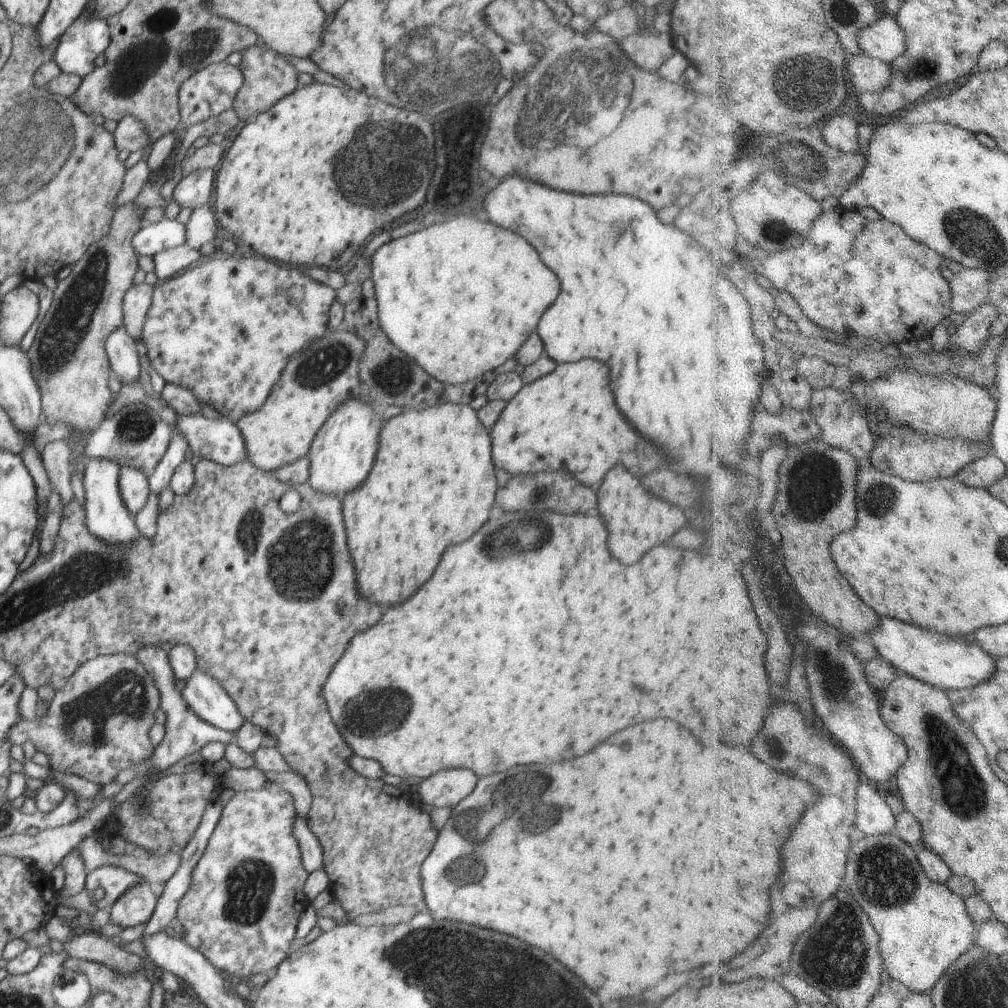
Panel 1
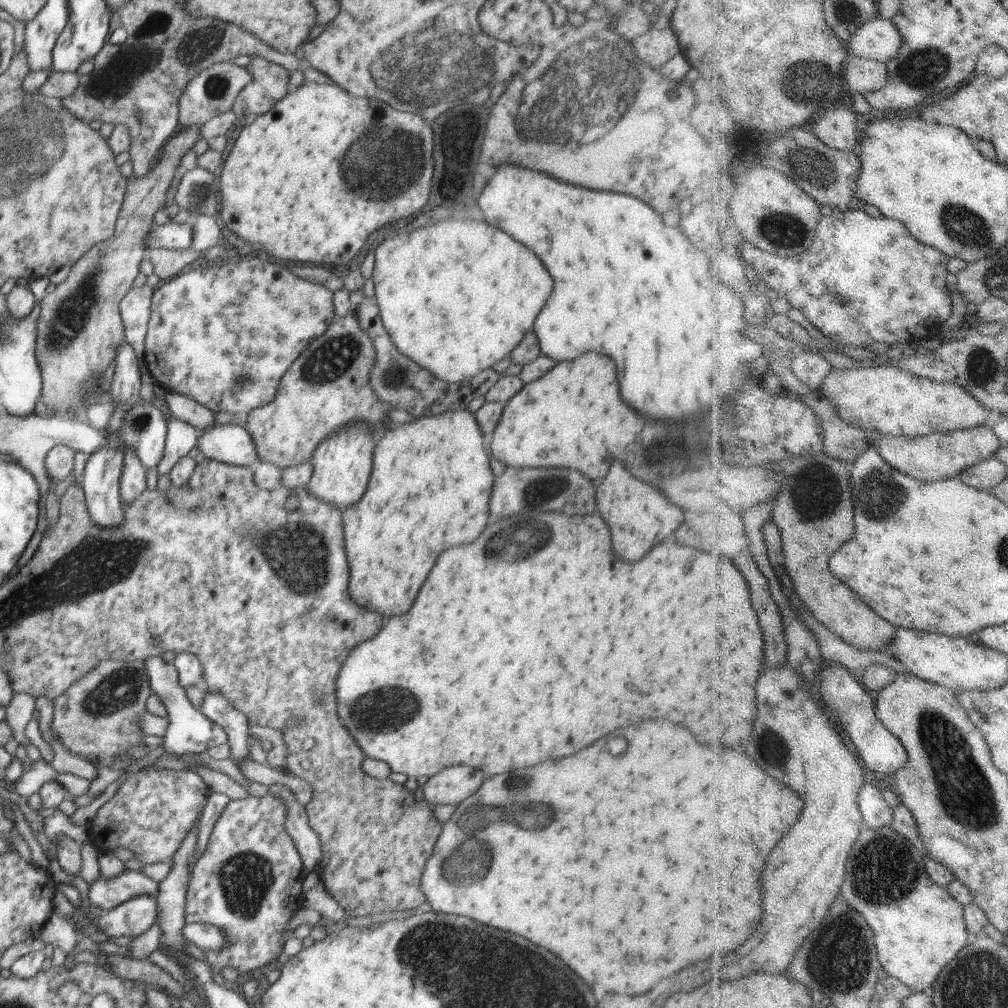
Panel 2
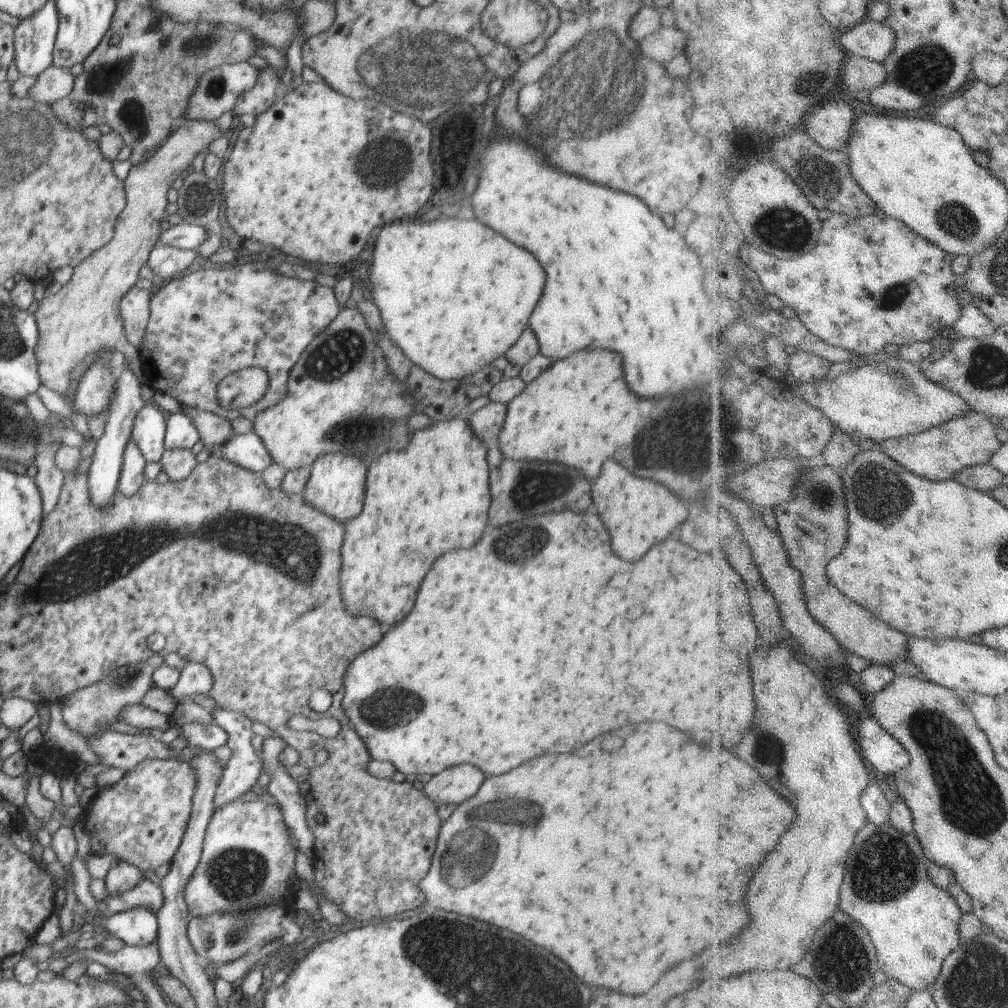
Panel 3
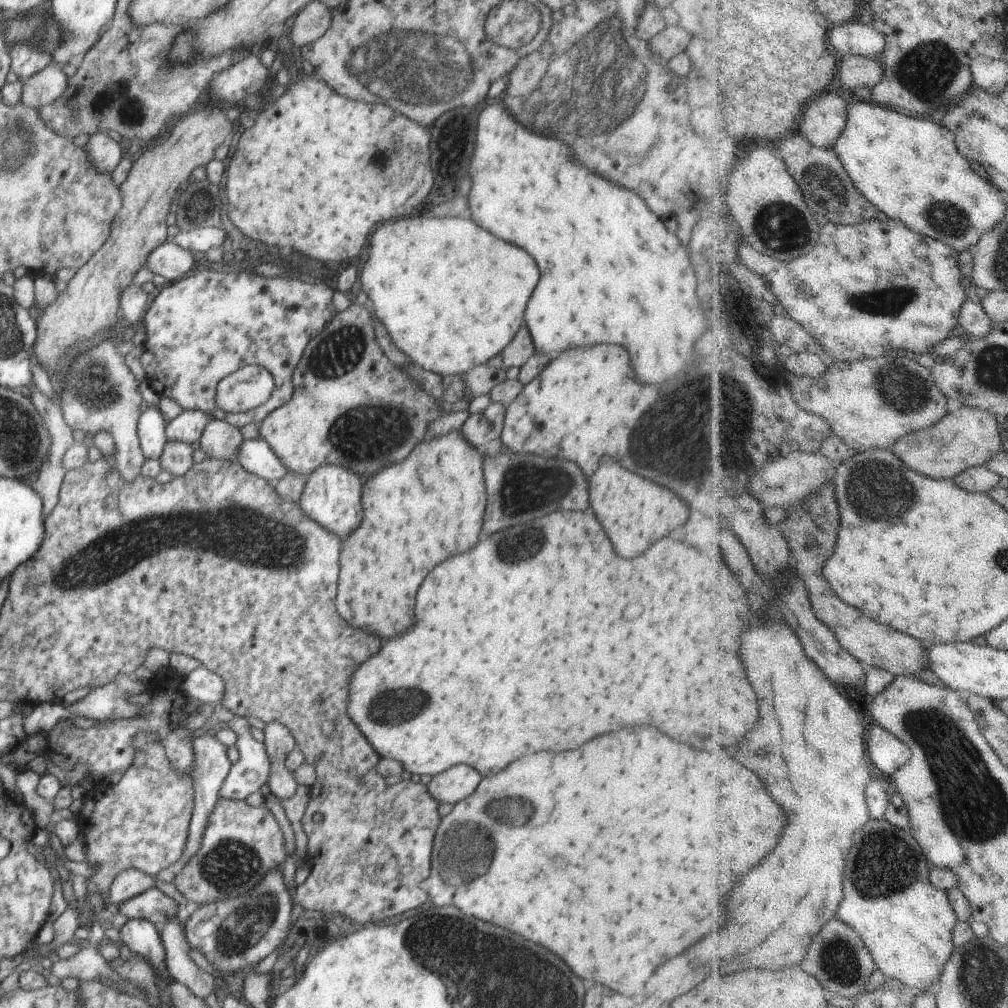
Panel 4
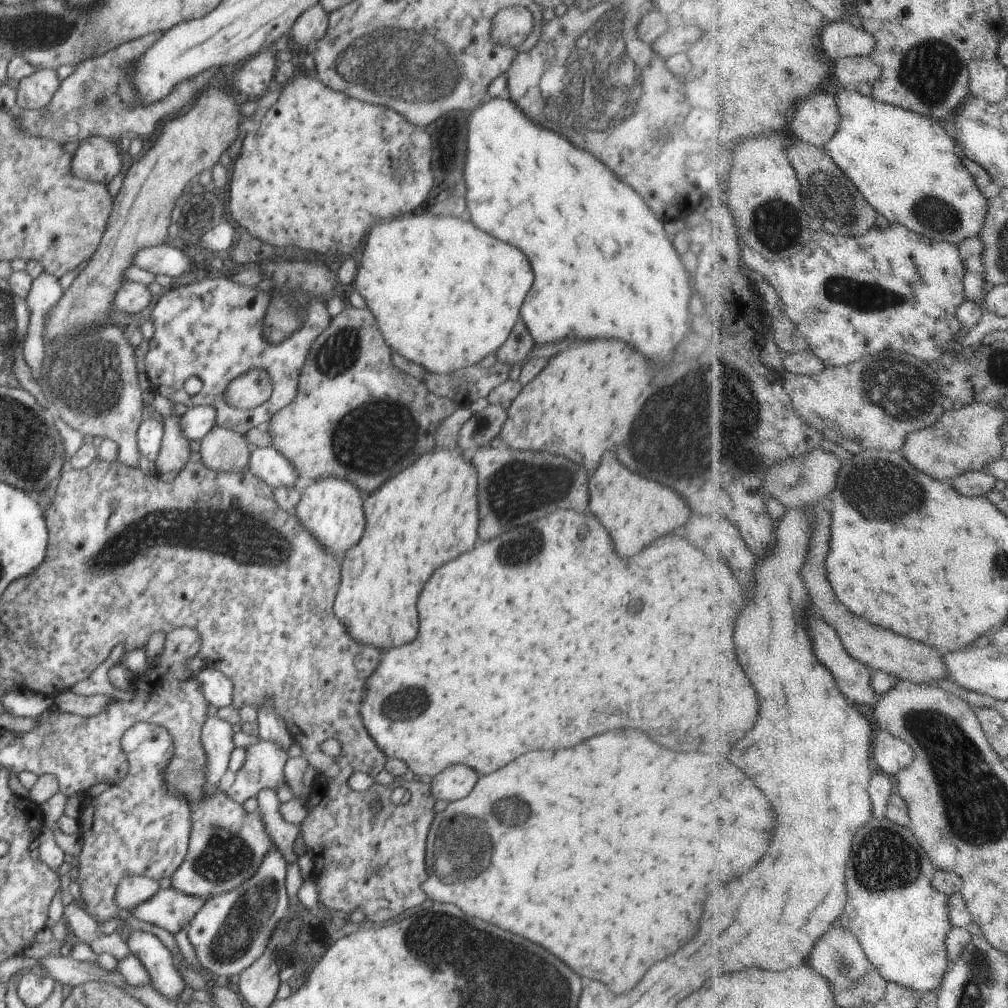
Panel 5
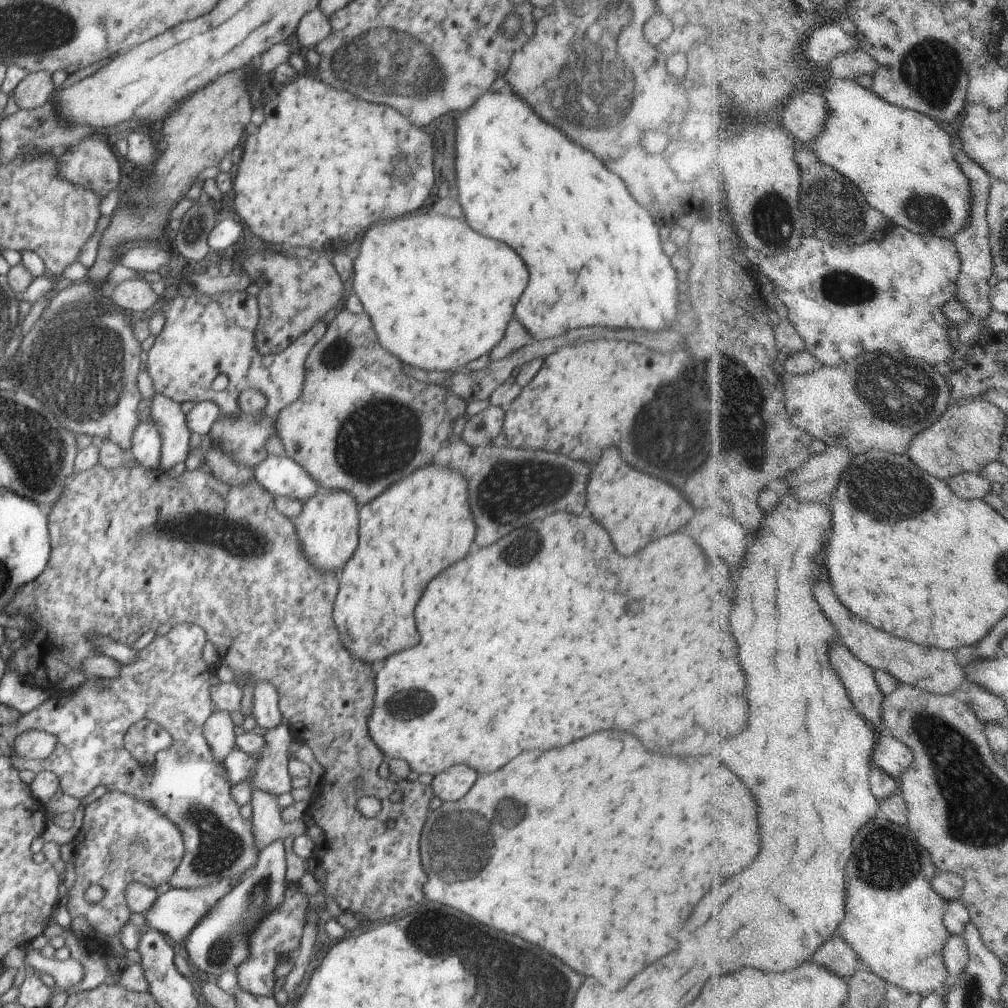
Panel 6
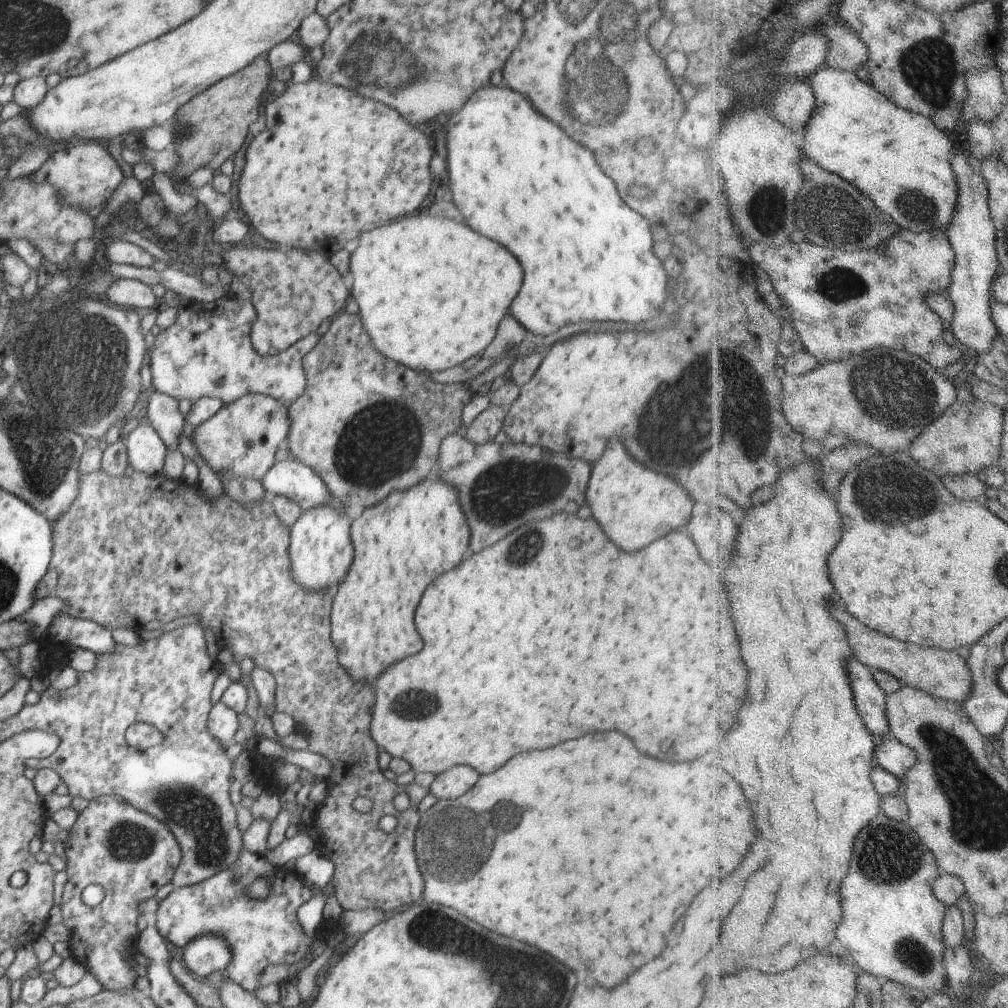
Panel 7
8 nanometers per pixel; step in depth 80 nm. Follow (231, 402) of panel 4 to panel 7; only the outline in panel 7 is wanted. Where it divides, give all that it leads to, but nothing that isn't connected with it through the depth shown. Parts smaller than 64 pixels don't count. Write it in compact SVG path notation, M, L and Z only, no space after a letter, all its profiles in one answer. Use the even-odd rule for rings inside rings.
M249 393L238 401L228 405L224 404L223 408L216 412L212 418L195 427L191 440L202 460L210 465L210 468L219 474L219 477L262 482L263 477L276 464L276 452L285 446L289 434L288 426L285 423L285 421L288 422L288 418L288 408L282 401L275 400L270 396Z

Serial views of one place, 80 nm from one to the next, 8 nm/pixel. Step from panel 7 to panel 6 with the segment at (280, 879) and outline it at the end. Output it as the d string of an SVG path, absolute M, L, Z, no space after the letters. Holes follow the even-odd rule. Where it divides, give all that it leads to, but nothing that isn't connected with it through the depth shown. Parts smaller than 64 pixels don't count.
M224 879L220 882L193 889L169 889L168 892L157 896L154 904L146 914L146 924L150 929L159 930L181 944L186 942L187 936L194 927L226 896L239 882ZM286 882L284 896L279 907L271 910L263 916L254 928L247 934L248 956L244 963L237 968L237 986L240 990L256 997L269 998L273 996L272 988L275 984L273 978L274 967L282 954L286 953L294 957L300 946L302 929L306 920L309 895L300 892L299 884Z

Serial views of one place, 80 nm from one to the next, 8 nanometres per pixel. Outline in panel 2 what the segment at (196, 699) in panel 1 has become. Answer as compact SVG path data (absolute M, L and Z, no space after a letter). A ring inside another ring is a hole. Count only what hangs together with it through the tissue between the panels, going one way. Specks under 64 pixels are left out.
M208 690L206 692L201 711L206 718L226 731L227 743L231 748L231 759L238 765L239 762L236 760L244 759L246 756L251 757L248 734L251 722L244 713L236 710L226 697L218 693L210 693Z

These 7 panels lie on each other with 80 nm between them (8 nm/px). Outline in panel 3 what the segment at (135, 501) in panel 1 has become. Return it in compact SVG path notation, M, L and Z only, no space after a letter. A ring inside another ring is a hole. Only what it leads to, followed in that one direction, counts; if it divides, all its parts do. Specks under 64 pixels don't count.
M130 436L123 452L123 463L117 490L126 496L132 496L138 491L145 481L144 467L146 463L147 460L144 458L140 447Z

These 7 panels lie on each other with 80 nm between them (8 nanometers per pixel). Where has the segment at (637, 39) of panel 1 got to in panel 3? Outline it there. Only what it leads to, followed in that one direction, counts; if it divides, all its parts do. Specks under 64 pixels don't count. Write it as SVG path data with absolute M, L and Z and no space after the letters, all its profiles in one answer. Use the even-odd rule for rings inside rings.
M674 26L660 27L639 42L642 55L663 66L685 51L686 34Z

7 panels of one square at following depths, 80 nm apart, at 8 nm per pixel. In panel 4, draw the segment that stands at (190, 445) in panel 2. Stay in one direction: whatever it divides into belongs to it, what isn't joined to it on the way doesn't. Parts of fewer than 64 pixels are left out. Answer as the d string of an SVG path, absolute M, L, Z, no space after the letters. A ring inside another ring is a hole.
M186 409L167 424L168 441L185 442L191 445L201 437L213 421L202 409Z

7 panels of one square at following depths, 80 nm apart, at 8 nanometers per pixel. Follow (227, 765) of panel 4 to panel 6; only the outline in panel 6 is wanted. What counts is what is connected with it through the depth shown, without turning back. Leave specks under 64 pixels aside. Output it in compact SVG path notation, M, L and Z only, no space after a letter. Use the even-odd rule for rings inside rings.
M214 710L203 726L205 739L209 742L216 760L222 765L223 760L235 747L236 734L234 722L229 711Z

